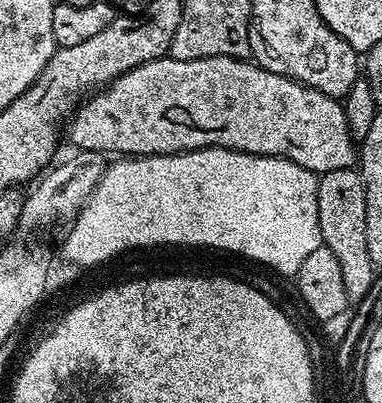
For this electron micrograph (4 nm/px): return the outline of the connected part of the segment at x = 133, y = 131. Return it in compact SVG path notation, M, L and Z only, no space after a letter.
M165 57L138 65L95 92L71 116L66 139L67 135L73 148L98 151L108 157L180 155L203 147L221 147L251 155L289 159L294 165L313 171L317 177L331 173L333 169L353 166L358 159L358 143L352 137L341 100L284 75L270 73L255 61L234 57L202 57L194 61Z

